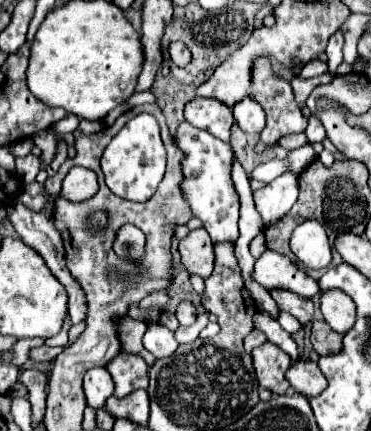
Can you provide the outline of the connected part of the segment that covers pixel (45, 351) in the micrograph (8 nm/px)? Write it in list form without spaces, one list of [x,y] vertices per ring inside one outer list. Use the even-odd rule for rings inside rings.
[[[43,345],[40,348],[36,348],[36,350],[32,350],[32,354],[30,354],[30,358],[38,364],[38,362],[44,362],[44,360],[52,360],[52,358],[56,358],[56,354],[60,354],[64,348],[50,348],[50,346]]]

